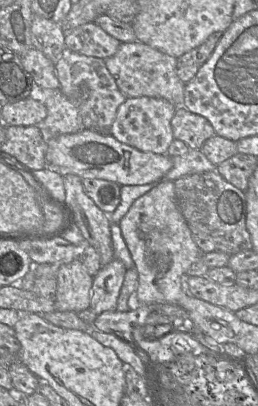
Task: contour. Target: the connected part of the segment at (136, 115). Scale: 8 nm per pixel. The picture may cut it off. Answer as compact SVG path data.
M128 98L117 110L111 135L118 141L137 150L155 154L167 154L169 146L174 140L171 120L176 112L176 108L173 103L162 98Z

